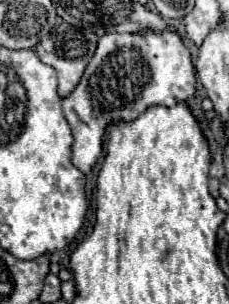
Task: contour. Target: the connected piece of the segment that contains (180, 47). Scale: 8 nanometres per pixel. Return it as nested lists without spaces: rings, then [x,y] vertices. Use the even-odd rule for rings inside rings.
[[[145,31],[145,33],[105,33],[99,37],[97,51],[93,59],[89,61],[79,85],[71,95],[63,99],[63,115],[69,123],[75,143],[73,143],[73,165],[89,173],[97,159],[102,156],[103,133],[105,127],[123,119],[123,121],[133,121],[137,119],[149,105],[175,105],[179,101],[187,101],[195,93],[195,69],[191,63],[191,53],[187,51],[185,43],[175,35],[175,33],[155,33],[155,31]]]

